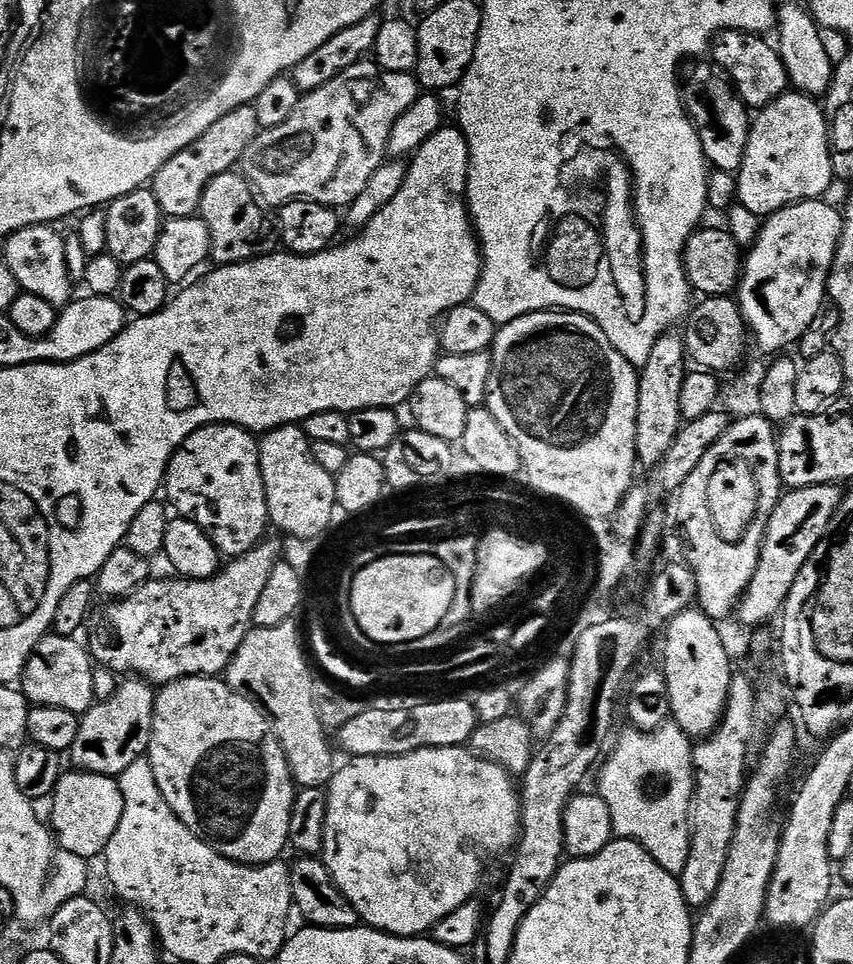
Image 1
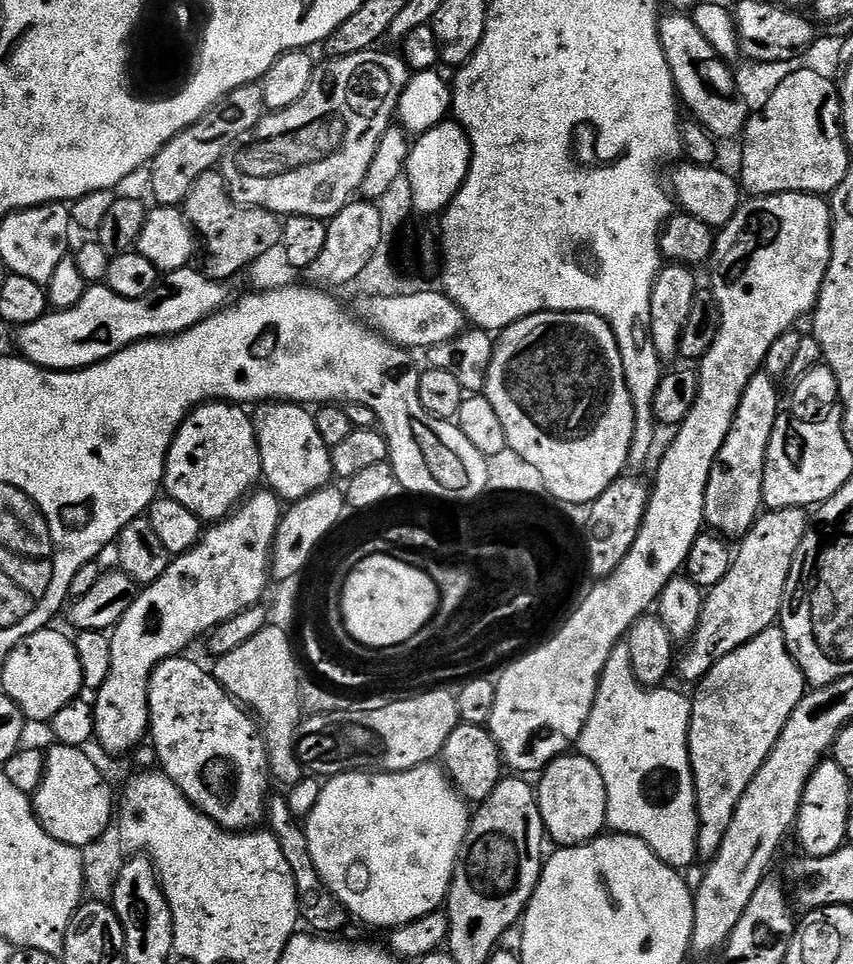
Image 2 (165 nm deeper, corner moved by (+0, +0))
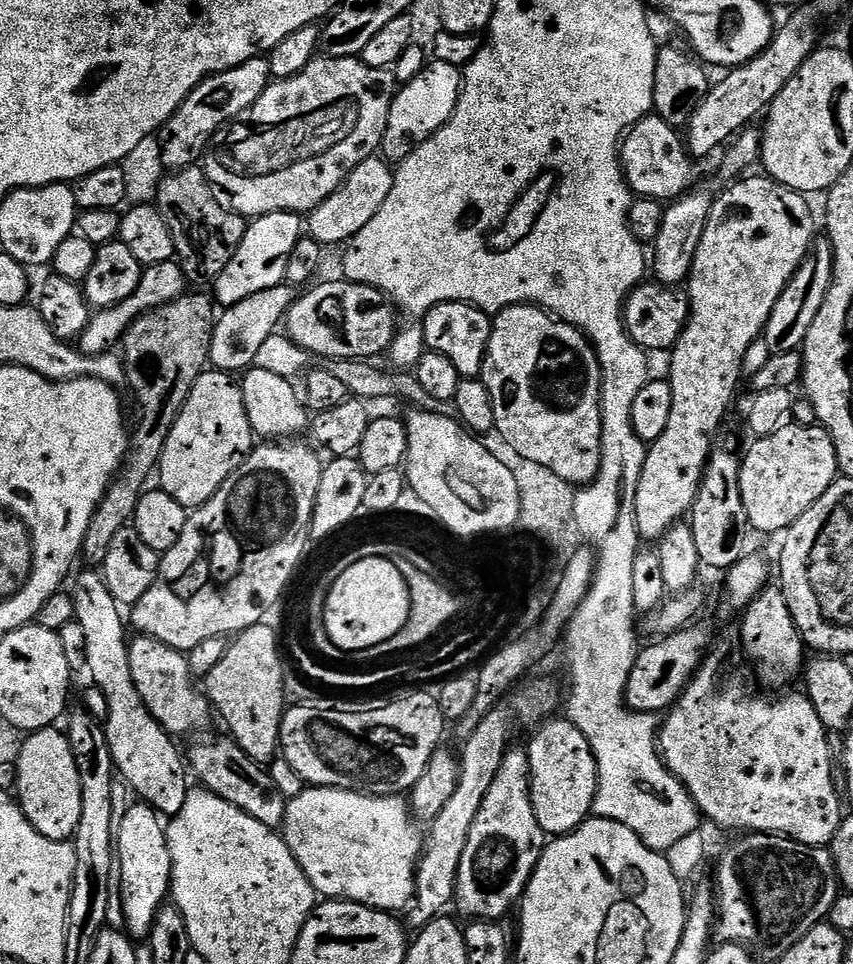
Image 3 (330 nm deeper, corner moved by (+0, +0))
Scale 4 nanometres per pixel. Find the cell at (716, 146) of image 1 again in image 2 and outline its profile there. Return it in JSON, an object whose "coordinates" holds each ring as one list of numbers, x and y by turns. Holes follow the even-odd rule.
{"coordinates":[[680,10,669,13,669,16,667,13,660,17,660,41,683,107,688,107,692,111,691,119,702,125,717,141,739,137,750,119,750,113,736,88,733,69,715,52,691,15]]}

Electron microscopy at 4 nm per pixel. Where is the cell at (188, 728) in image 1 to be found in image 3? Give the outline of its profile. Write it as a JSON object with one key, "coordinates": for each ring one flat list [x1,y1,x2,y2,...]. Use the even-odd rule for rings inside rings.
{"coordinates":[[140,634,135,638,137,640,133,639,128,646,130,674,134,678,134,686,138,686,142,702,153,718,173,738,188,736,195,728,206,727,208,719,214,716,214,709,203,691,196,692,197,681,188,668,187,655,175,648,168,648,151,636]]}

